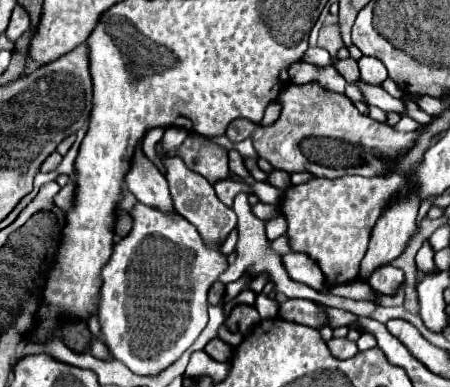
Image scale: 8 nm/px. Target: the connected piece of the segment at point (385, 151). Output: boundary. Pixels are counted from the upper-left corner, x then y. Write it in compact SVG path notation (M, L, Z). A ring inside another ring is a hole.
M318 83L288 85L280 93L280 103L282 113L272 125L260 127L244 121L244 139L250 135L256 153L274 169L288 173L308 171L316 177L378 177L388 173L390 165L404 157L418 139L416 133L400 133L386 123L360 115L346 95L328 91Z

